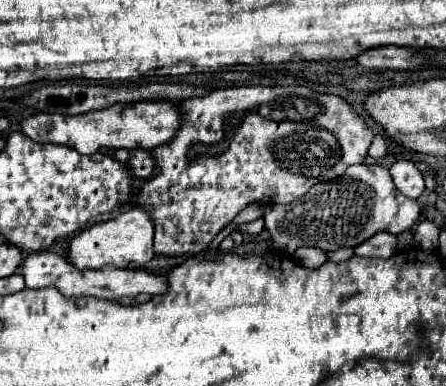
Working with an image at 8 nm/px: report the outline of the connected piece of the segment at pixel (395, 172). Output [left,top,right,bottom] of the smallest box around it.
[390,160,426,198]

